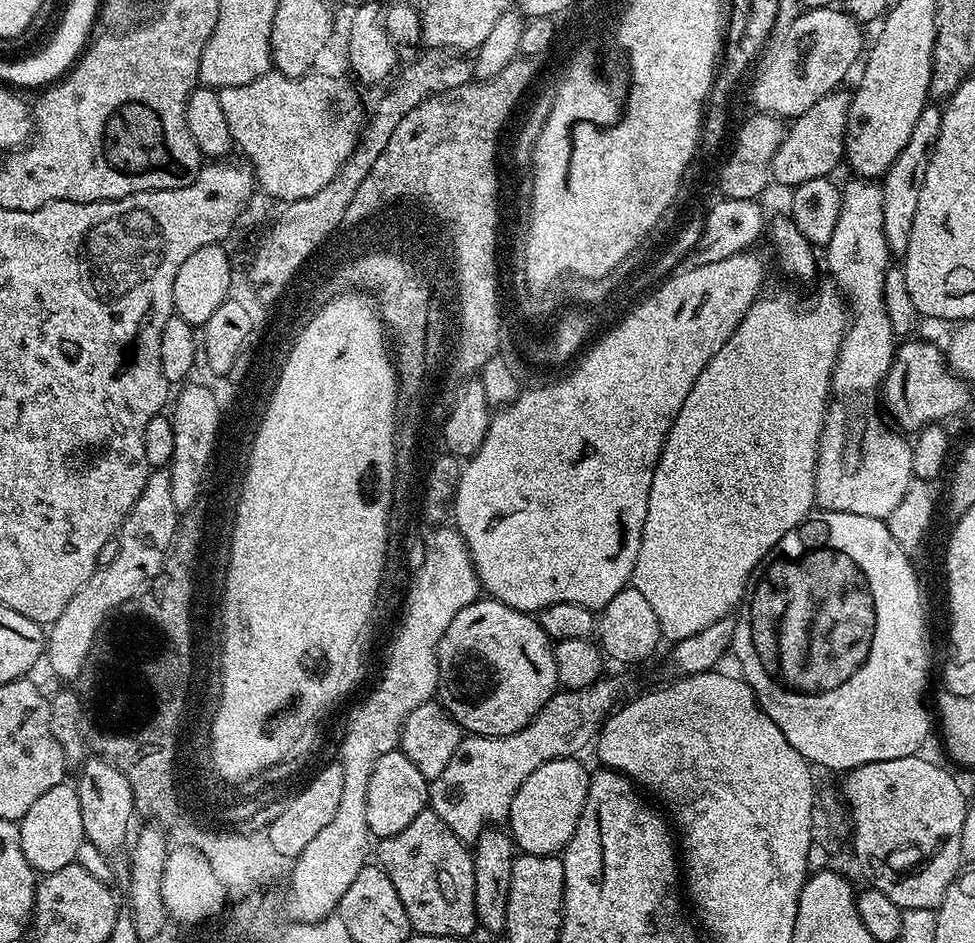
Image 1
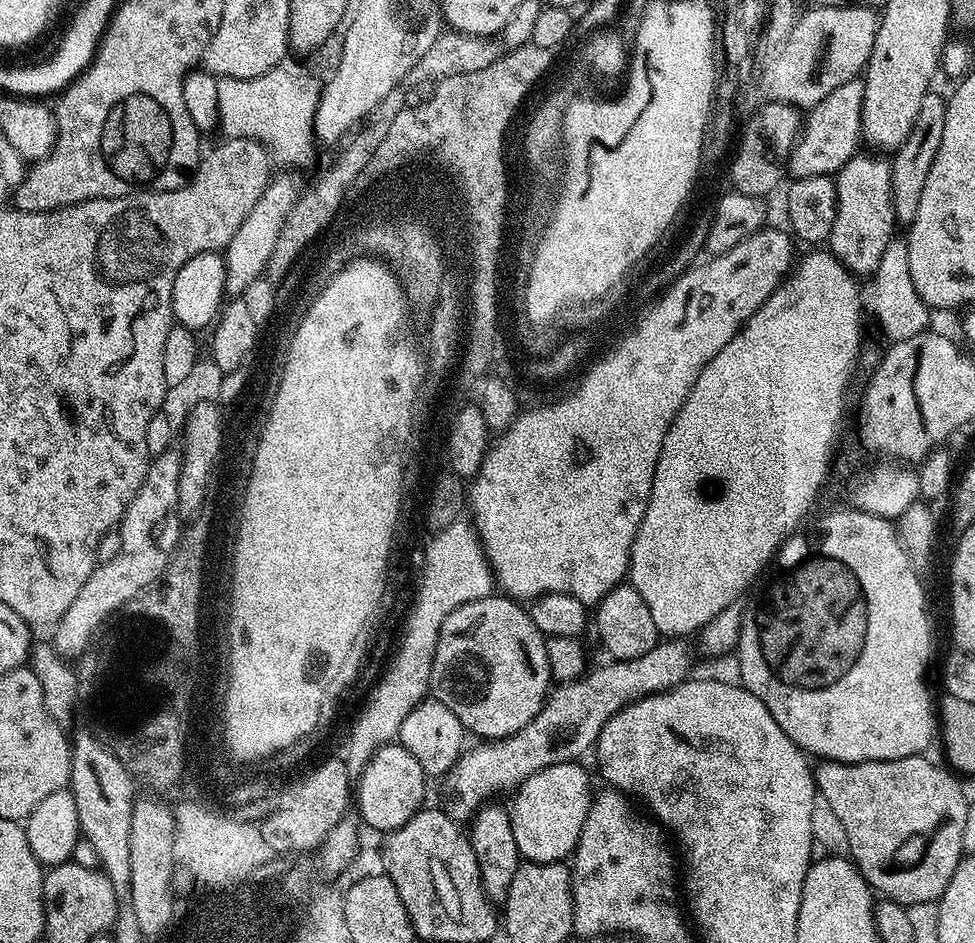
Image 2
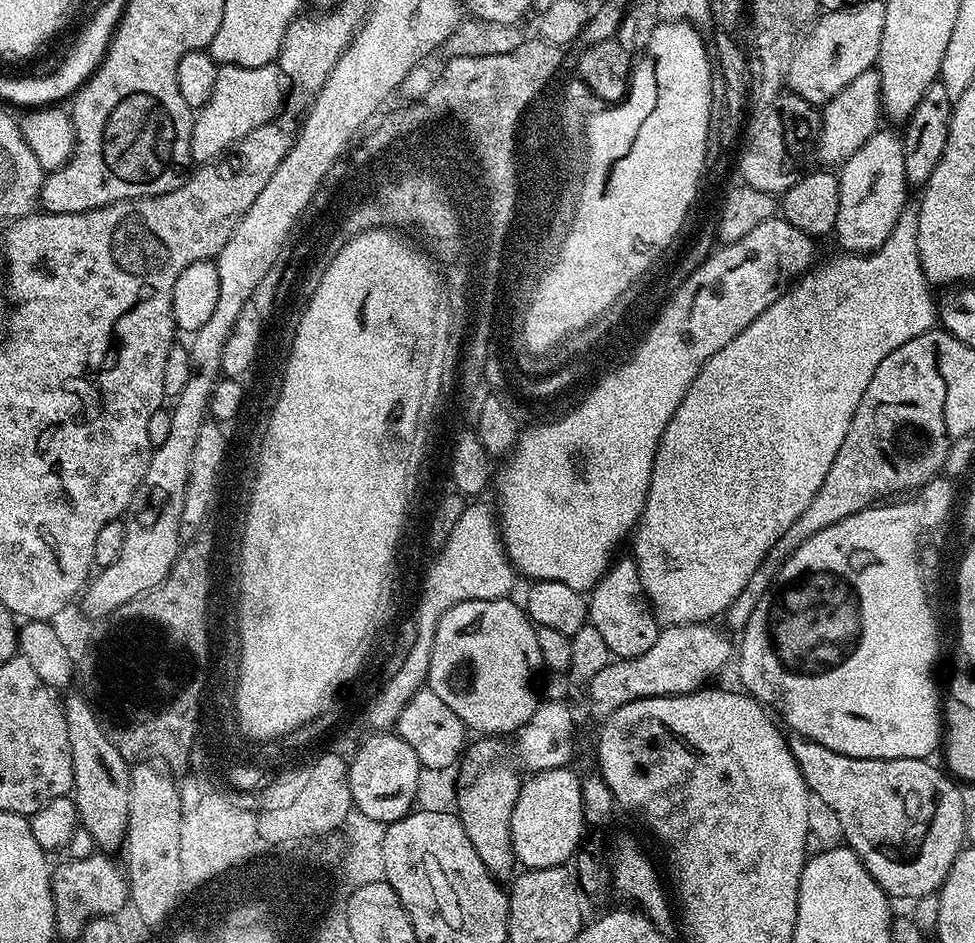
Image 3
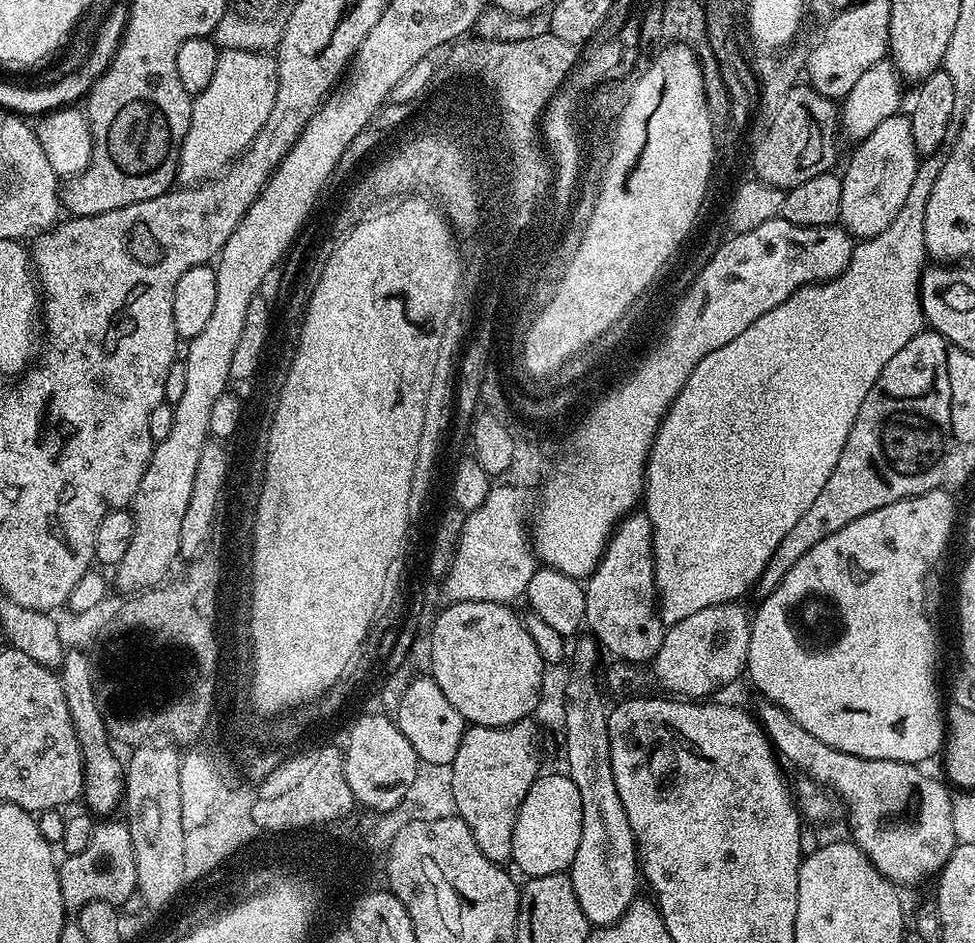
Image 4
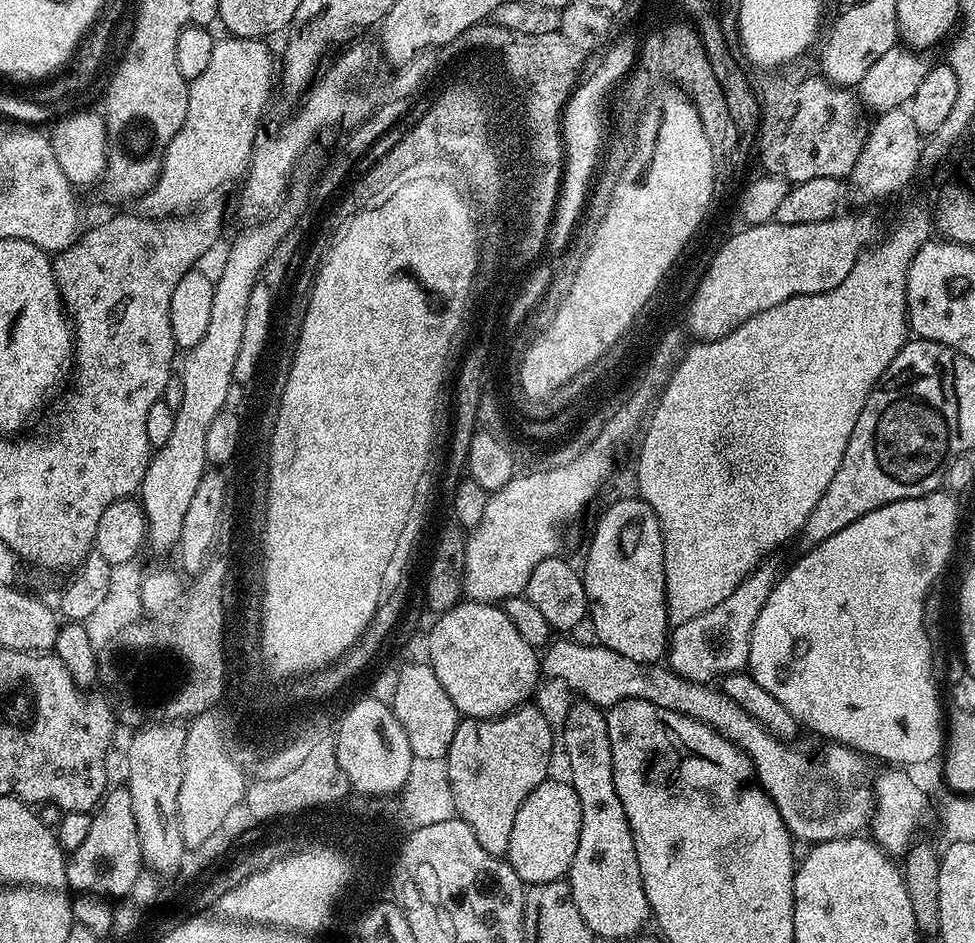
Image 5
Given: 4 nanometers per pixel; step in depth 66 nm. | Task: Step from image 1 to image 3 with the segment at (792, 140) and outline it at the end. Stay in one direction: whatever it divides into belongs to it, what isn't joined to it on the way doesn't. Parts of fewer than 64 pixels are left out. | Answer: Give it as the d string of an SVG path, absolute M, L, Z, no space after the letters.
M869 70L858 74L850 86L842 86L834 98L830 98L827 104L823 105L820 112L820 131L814 140L814 156L821 160L824 166L839 166L845 164L881 127L882 109L880 106L880 73L875 70Z

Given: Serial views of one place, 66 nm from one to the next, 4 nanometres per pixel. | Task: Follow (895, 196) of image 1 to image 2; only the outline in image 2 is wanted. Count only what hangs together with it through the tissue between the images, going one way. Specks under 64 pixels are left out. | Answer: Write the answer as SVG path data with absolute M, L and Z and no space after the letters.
M930 90L926 98L922 98L922 107L918 109L918 118L914 118L914 130L902 142L900 148L895 149L891 157L892 165L892 201L894 202L894 214L897 225L907 226L914 222L914 214L918 214L918 202L922 199L922 189L926 187L926 177L930 174L930 166L934 166L934 157L938 154L938 146L942 146L942 134L946 127L947 99L939 96L936 90Z

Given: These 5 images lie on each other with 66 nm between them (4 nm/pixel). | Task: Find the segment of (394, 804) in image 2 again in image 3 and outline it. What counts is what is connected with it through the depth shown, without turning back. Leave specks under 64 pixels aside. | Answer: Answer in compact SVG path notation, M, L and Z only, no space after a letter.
M376 730L365 735L348 767L348 781L354 808L385 826L413 811L421 771L418 754L392 730Z

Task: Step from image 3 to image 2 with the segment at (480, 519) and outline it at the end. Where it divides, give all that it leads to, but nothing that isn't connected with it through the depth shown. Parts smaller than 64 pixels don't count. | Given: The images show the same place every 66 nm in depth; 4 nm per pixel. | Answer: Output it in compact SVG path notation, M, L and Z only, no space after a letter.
M467 519L450 522L446 530L431 533L427 567L424 567L423 585L420 588L419 604L416 604L408 628L408 637L401 649L396 667L388 674L387 680L377 689L376 696L368 706L368 711L356 724L352 735L350 751L350 775L356 778L364 771L368 759L382 746L393 743L400 735L400 727L406 714L414 710L426 699L432 683L434 650L438 646L438 634L442 630L440 620L448 617L458 606L466 602L481 600L483 596L493 595L494 577L492 568L480 545L476 529Z

